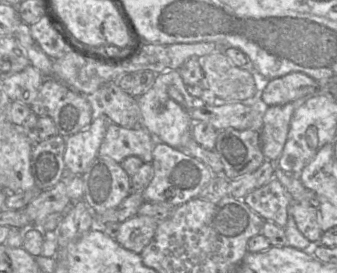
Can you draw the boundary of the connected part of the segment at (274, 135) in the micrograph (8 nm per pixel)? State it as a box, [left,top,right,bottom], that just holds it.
[260,96,311,161]

